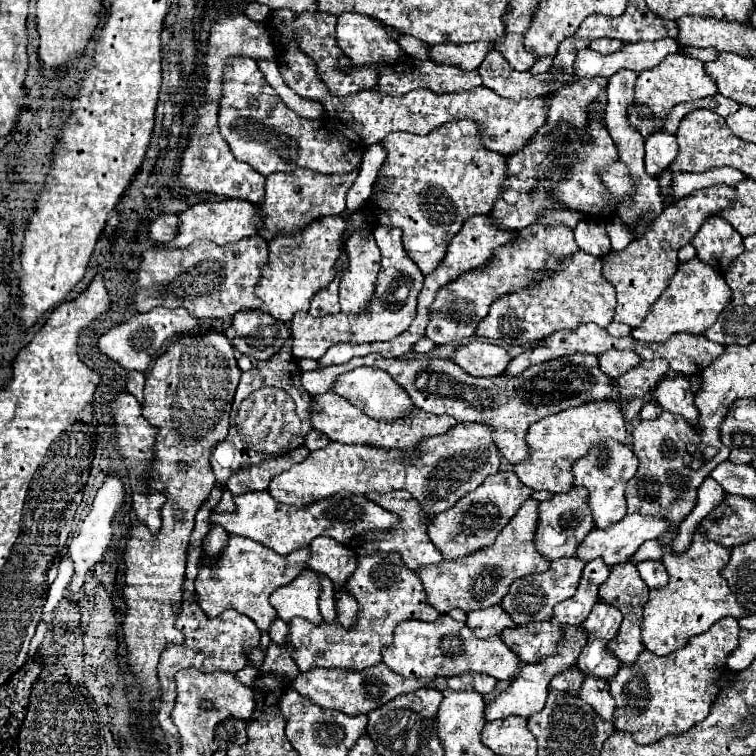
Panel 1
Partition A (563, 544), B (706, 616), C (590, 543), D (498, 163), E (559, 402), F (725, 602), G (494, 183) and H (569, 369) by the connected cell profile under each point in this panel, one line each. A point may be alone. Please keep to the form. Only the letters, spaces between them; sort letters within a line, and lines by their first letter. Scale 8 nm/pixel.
A
B F
C
D G
E H

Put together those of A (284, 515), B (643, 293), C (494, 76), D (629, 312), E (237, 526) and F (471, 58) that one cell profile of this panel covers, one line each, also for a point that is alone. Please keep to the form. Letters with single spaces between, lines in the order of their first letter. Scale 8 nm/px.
A E
B D
C
F

